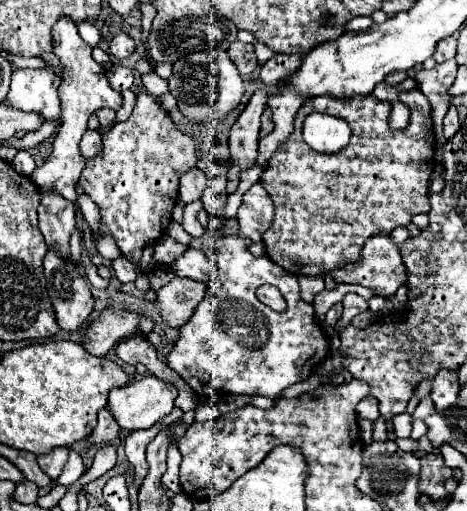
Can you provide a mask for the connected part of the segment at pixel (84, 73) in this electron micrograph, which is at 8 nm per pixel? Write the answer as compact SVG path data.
M63 16L61 20L57 20L51 36L53 36L53 54L59 58L59 62L63 66L63 76L61 76L63 80L59 86L61 126L53 140L51 156L47 158L47 162L41 168L33 170L31 180L37 186L41 186L45 190L55 190L63 198L75 202L77 200L75 186L77 186L81 170L85 168L85 162L81 162L81 154L79 154L79 140L81 140L83 132L87 130L87 118L103 106L119 110L123 104L123 96L109 86L105 72L99 70L97 62L91 58L91 46L77 34L77 26L69 18Z

